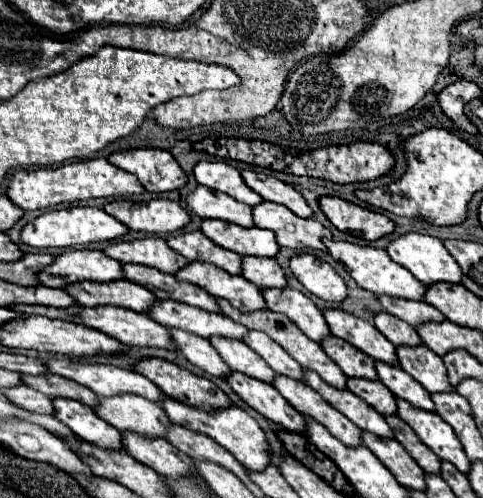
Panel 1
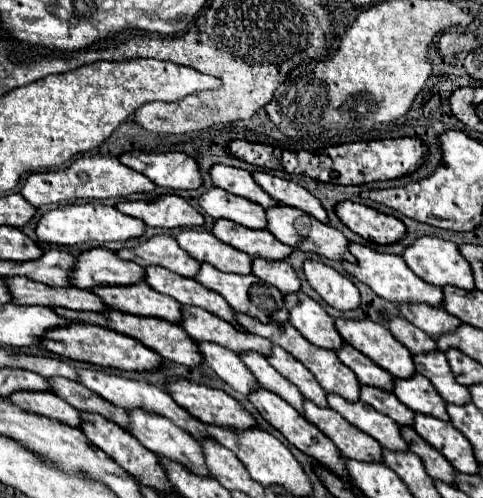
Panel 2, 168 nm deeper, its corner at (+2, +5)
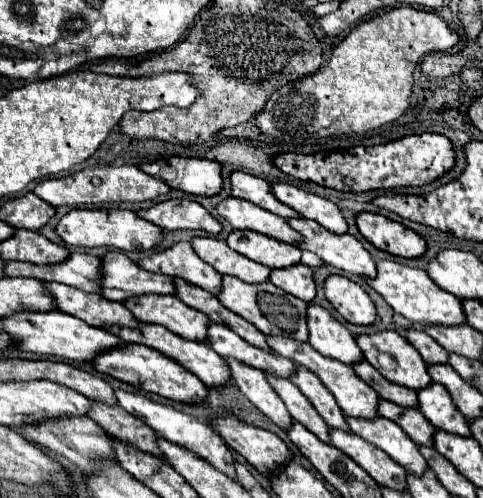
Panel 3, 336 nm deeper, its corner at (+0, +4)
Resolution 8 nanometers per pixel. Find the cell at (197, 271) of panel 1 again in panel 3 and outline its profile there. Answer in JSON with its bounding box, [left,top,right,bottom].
[217,275,307,341]

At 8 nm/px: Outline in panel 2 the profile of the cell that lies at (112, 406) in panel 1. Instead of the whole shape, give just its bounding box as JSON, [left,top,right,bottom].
[129,410,209,476]

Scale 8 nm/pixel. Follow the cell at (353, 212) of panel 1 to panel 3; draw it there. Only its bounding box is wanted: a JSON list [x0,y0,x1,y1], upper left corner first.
[355,213,425,257]

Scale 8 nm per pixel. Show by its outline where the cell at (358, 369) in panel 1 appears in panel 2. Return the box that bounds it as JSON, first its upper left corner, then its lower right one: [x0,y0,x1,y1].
[337,344,393,392]

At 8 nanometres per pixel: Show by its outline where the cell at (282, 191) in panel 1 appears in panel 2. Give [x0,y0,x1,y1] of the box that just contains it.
[253,172,329,224]

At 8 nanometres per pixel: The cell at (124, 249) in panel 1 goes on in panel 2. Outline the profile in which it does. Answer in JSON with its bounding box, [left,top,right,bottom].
[117,236,201,278]

